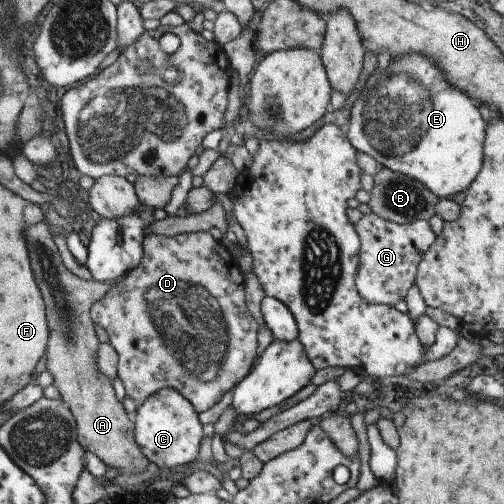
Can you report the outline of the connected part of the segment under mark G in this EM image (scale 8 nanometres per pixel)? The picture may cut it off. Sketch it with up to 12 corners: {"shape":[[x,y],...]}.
{"shape":[[374,213],[354,226],[357,288],[370,304],[405,300],[436,236],[428,221]]}

